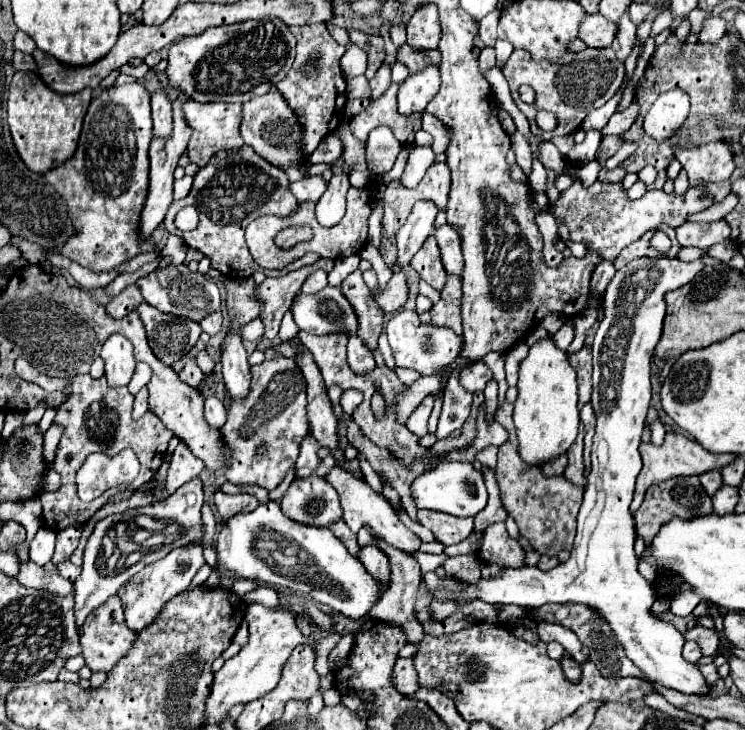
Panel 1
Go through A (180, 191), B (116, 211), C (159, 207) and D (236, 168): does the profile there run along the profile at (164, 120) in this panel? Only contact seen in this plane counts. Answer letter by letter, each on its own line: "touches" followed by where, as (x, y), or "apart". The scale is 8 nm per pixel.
A: apart
B: touches (151, 116)
C: touches (172, 125)
D: apart

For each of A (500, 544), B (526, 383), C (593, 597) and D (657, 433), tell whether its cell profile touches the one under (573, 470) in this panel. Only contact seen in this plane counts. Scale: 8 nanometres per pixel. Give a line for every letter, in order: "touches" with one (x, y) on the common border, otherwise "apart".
A: apart
B: touches (575, 439)
C: touches (585, 483)
D: apart

